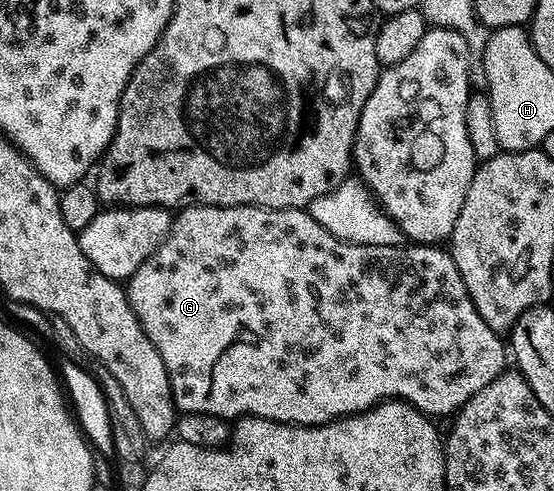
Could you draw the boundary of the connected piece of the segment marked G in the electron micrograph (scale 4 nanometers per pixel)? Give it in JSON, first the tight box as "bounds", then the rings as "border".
{"bounds":[127,205,507,425],"border":[[[185,205],[180,208],[172,216],[167,234],[160,240],[153,251],[137,268],[134,269],[132,275],[127,279],[127,298],[129,305],[133,310],[135,317],[143,333],[147,333],[147,337],[151,341],[151,345],[155,345],[155,349],[159,349],[159,357],[163,357],[163,365],[167,365],[167,373],[169,374],[169,384],[173,390],[173,402],[177,404],[178,412],[186,411],[201,412],[204,415],[211,415],[218,420],[236,418],[238,415],[259,415],[265,419],[274,419],[277,422],[292,422],[303,425],[315,425],[331,418],[340,416],[344,413],[353,413],[356,411],[368,410],[373,404],[379,400],[388,397],[398,397],[412,404],[417,410],[430,417],[436,415],[452,416],[464,403],[471,397],[475,397],[475,393],[479,393],[479,389],[483,389],[487,385],[491,385],[491,381],[495,381],[495,377],[499,377],[502,371],[507,367],[507,347],[501,344],[502,336],[498,332],[493,331],[487,325],[487,321],[483,321],[483,317],[479,317],[479,309],[475,309],[475,305],[471,301],[471,297],[467,293],[467,285],[463,285],[463,277],[459,277],[459,269],[455,269],[455,261],[452,254],[448,250],[440,251],[440,246],[437,245],[363,245],[362,243],[348,243],[339,237],[335,237],[331,233],[327,233],[327,229],[323,229],[323,225],[319,225],[319,221],[315,221],[309,216],[308,210],[294,209],[292,211],[272,211],[266,207],[202,207],[200,205]]]}

